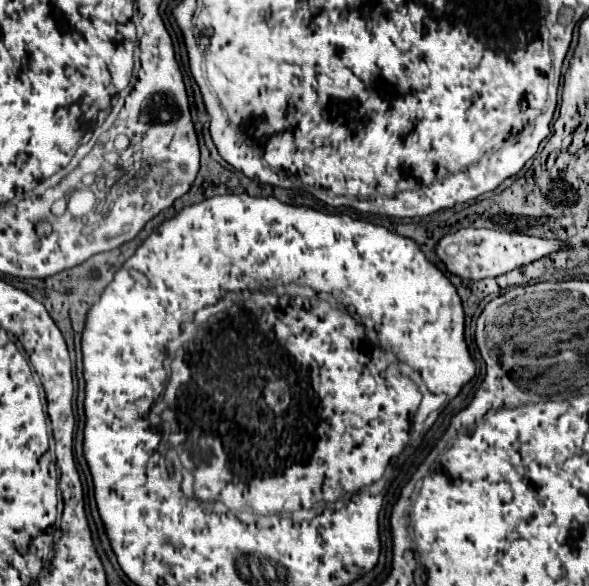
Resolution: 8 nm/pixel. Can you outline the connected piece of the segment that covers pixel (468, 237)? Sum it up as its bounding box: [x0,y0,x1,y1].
[436,228,570,280]

